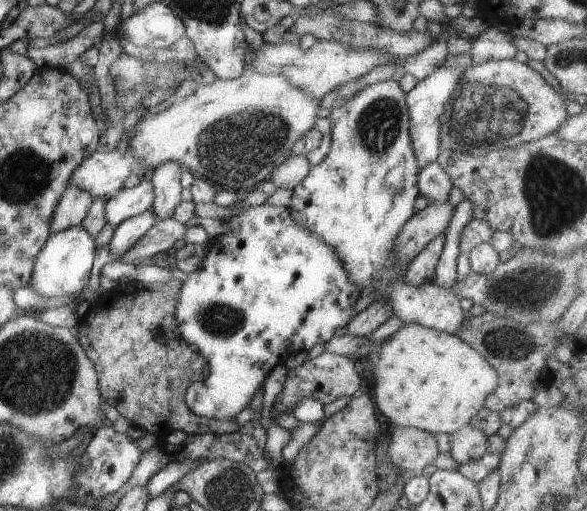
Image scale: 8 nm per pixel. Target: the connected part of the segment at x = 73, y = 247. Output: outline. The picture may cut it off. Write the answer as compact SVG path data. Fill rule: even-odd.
M82 225L50 234L47 243L36 257L29 289L44 297L76 295L86 290L97 251L96 245L94 237Z

